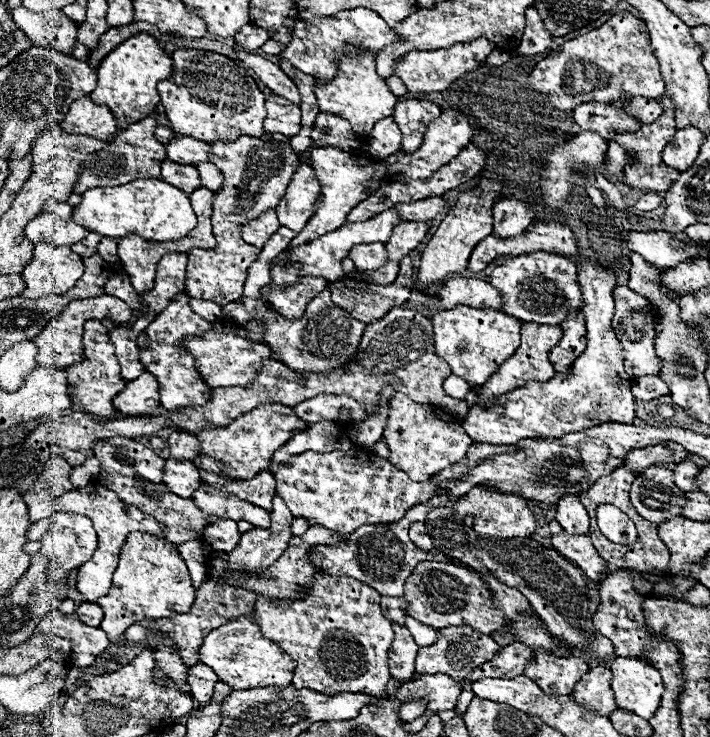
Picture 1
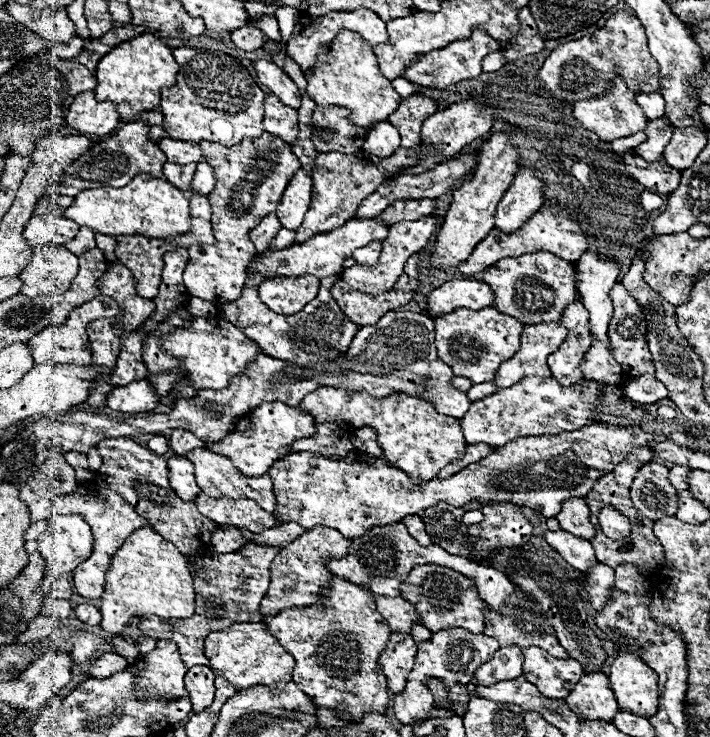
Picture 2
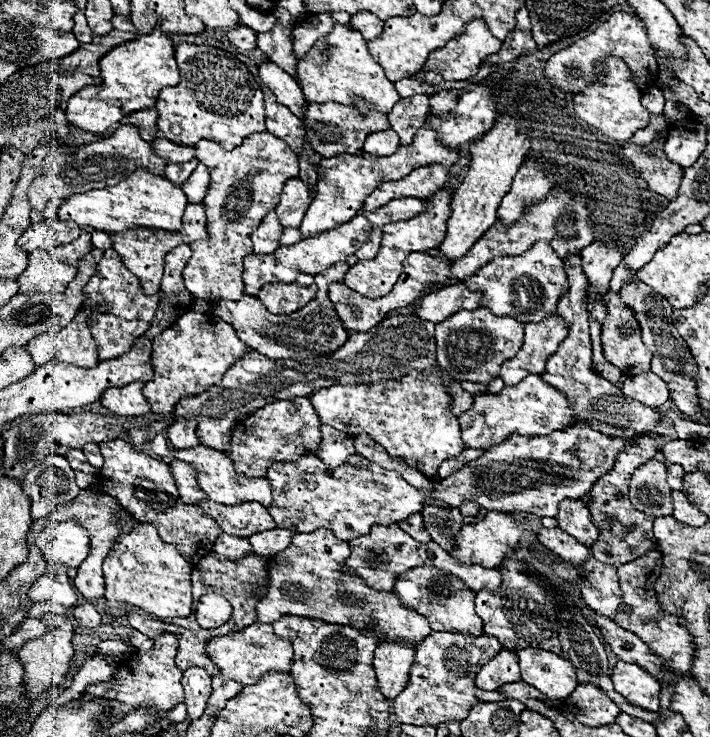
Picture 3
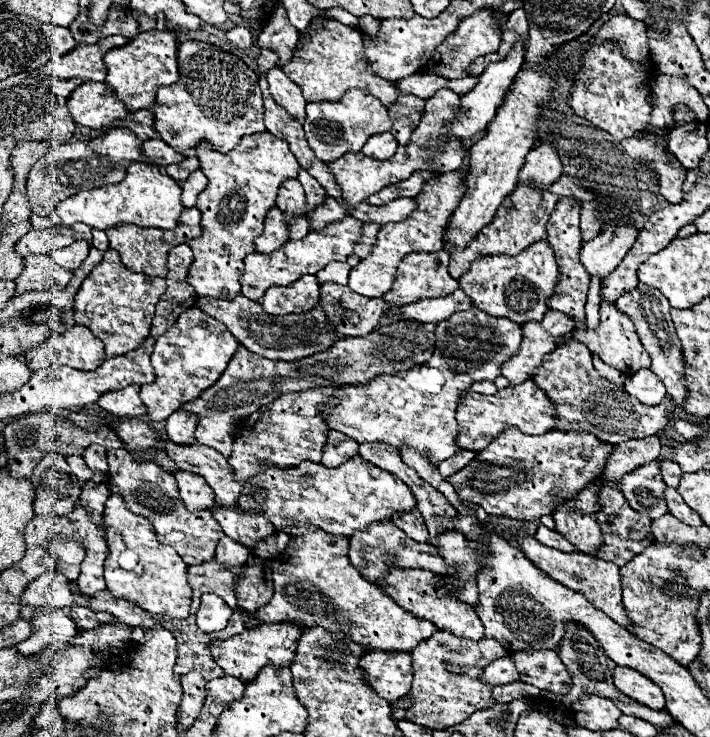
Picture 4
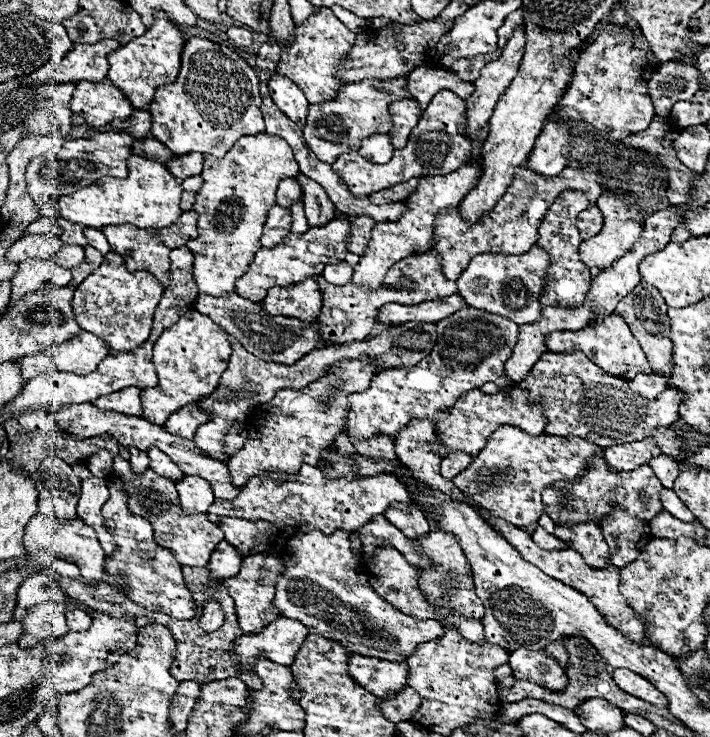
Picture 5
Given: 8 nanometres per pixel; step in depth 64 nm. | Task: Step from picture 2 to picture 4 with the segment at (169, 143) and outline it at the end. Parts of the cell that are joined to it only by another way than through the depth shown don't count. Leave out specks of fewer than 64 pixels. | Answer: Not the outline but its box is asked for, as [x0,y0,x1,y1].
[144,140,188,166]

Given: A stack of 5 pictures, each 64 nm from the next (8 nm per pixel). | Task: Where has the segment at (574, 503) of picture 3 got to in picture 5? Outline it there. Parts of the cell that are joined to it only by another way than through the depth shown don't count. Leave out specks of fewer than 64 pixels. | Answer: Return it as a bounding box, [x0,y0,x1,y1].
[554,522,610,568]

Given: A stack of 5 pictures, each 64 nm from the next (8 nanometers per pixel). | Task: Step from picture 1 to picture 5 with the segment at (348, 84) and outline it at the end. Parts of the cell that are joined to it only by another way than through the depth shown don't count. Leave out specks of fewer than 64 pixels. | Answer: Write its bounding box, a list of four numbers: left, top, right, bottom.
[276,8,356,104]

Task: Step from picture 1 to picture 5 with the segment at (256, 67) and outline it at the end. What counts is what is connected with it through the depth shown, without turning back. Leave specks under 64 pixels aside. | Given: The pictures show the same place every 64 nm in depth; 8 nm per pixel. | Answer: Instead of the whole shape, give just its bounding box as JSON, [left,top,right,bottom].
[268,74,308,128]

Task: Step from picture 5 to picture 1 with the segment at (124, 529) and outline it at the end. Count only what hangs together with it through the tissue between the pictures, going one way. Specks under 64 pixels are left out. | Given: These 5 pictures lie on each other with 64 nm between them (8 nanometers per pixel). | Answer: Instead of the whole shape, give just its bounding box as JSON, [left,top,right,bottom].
[98,532,194,656]

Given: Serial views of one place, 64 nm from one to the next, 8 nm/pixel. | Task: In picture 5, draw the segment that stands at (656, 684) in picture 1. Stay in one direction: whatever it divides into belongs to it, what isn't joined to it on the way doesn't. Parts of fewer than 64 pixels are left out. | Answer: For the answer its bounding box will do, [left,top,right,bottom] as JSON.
[612,668,668,708]

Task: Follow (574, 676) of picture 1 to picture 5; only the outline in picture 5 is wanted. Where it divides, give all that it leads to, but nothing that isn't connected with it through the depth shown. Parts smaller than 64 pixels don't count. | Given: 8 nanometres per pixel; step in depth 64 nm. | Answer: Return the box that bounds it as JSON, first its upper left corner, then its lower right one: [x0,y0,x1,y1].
[508,648,568,692]

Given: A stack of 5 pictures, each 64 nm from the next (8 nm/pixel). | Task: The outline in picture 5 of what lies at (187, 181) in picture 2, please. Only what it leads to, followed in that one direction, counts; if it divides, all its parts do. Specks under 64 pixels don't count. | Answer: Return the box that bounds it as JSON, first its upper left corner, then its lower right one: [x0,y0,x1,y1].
[166,152,204,180]

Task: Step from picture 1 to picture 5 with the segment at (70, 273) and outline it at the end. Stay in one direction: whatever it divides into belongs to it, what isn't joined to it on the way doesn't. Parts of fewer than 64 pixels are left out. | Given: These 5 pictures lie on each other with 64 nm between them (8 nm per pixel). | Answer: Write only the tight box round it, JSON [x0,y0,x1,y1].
[12,260,72,304]

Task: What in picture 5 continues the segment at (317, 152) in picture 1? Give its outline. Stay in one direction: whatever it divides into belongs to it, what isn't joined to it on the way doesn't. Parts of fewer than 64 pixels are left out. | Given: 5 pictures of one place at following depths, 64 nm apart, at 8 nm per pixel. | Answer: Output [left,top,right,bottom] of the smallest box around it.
[334,90,472,198]

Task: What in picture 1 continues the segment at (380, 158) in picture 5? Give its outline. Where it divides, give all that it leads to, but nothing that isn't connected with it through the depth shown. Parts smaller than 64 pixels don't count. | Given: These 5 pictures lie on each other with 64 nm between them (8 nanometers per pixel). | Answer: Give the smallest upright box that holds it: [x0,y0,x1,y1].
[364,116,402,158]

